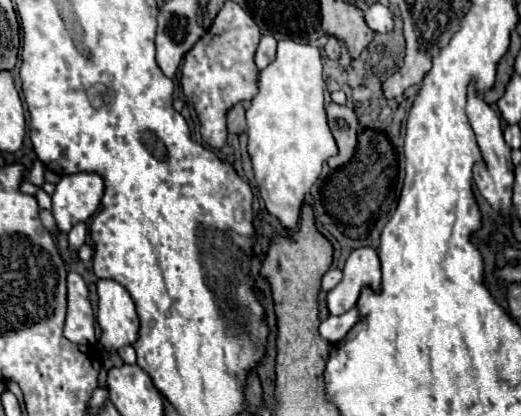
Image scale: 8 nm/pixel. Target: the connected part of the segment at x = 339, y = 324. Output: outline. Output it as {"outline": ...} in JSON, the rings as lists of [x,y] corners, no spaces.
{"outline":[[[351,308],[349,312],[345,312],[341,316],[329,316],[327,320],[323,320],[319,326],[319,332],[325,340],[329,340],[331,344],[337,344],[345,338],[349,328],[353,328],[353,324],[357,324],[357,322],[359,322],[359,312],[357,312],[357,308]]]}

